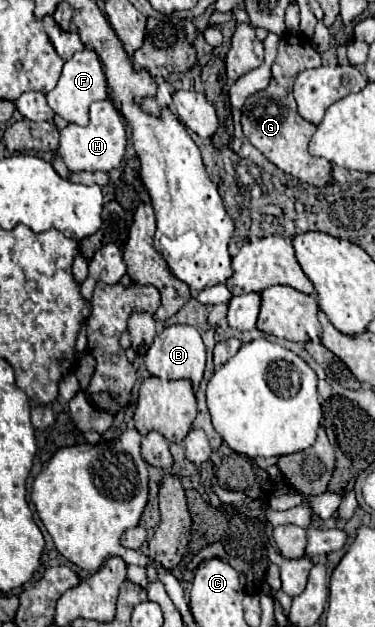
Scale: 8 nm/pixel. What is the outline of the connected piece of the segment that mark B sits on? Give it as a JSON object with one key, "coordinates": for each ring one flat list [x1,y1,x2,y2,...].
{"coordinates":[[174,324,174,326,164,328,146,352,146,368,152,376,164,378,164,380,182,380,182,378,186,378,186,380,192,382,194,392,198,390,198,384,202,380,204,364,206,364,204,342,202,342,196,328,184,326,184,324]]}

